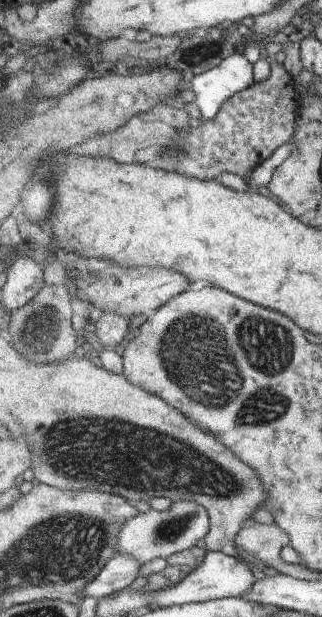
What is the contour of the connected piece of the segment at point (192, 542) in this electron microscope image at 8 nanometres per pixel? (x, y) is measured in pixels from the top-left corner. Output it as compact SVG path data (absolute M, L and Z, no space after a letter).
M176 501L171 510L159 512L153 507L145 513L129 519L119 535L119 551L136 556L142 563L148 563L156 557L170 557L178 551L186 551L190 547L202 546L201 542L209 533L212 519L209 511L195 501Z

